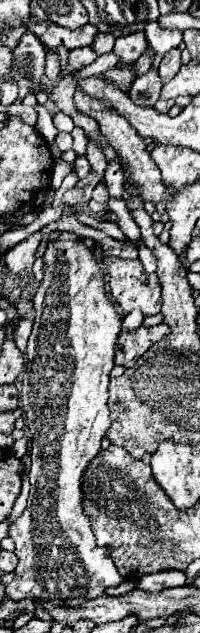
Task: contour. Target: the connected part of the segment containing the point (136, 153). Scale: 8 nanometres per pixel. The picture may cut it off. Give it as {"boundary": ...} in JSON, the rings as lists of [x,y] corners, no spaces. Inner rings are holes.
{"boundary":[[[81,89],[75,91],[75,107],[79,111],[87,113],[89,117],[93,117],[99,123],[99,127],[103,129],[103,137],[107,137],[107,141],[111,141],[111,147],[123,157],[123,163],[127,165],[127,171],[125,173],[127,173],[127,177],[131,177],[131,181],[135,181],[135,185],[139,185],[145,201],[155,201],[155,203],[159,203],[163,199],[165,199],[165,203],[171,201],[173,195],[167,193],[167,189],[165,189],[165,185],[161,181],[161,173],[159,173],[157,165],[153,163],[153,159],[151,159],[151,155],[147,151],[147,145],[145,145],[143,137],[131,127],[131,123],[125,117],[121,117],[119,113],[115,113],[115,109],[103,105],[99,99],[83,93]]]}

